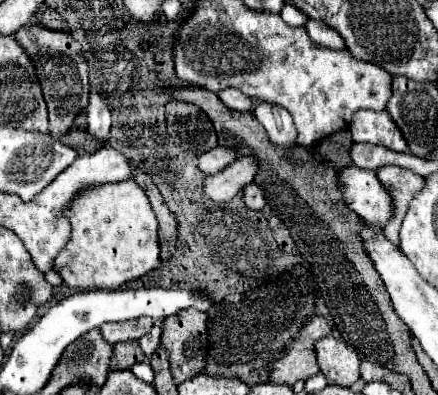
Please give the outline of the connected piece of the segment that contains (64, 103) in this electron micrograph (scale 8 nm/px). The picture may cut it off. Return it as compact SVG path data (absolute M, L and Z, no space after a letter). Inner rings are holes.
M26 25L18 29L16 41L26 49L36 67L36 75L48 103L50 135L60 139L70 131L76 115L82 113L88 105L88 65L82 55L82 47L72 35L62 31L50 31L38 25Z

